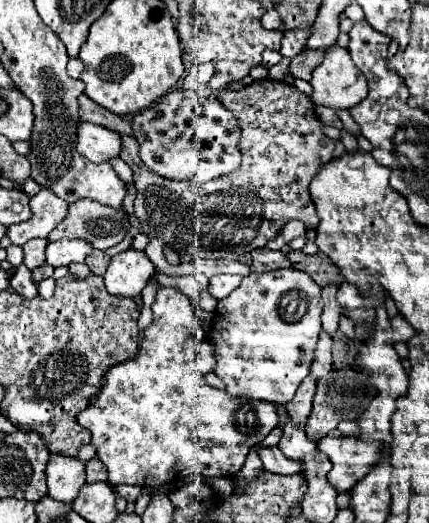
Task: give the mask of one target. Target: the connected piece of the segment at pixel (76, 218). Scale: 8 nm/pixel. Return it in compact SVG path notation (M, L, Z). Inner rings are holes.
M82 199L68 207L66 219L48 235L48 241L82 237L96 249L110 249L126 237L126 231L128 219L122 211Z

